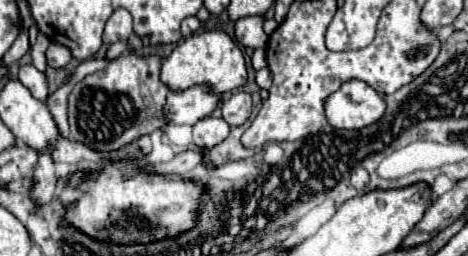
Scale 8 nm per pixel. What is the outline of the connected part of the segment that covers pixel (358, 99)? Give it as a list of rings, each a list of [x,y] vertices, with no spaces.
[[[350,80],[350,82],[342,84],[342,88],[326,100],[328,124],[336,126],[336,128],[344,128],[344,130],[362,130],[364,126],[370,126],[372,122],[378,122],[384,116],[384,110],[386,110],[384,98],[360,80]]]

